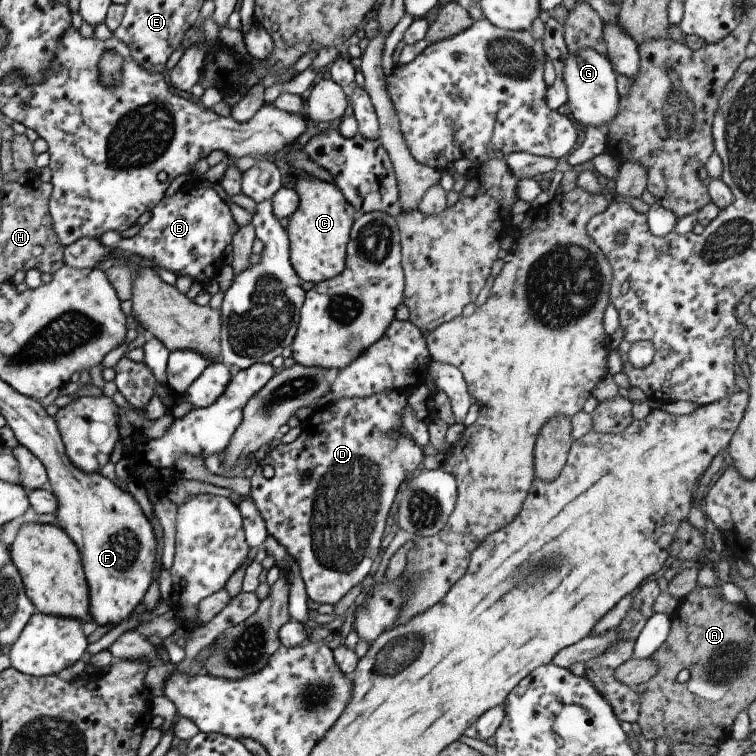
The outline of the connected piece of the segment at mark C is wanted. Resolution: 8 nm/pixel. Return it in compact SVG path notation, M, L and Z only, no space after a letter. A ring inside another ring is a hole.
M313 176L308 177L299 177L295 180L293 190L298 196L298 204L295 212L289 216L289 222L284 229L288 238L289 264L291 264L293 272L301 280L313 282L319 286L321 281L329 280L342 272L345 262L346 244L349 240L349 231L357 212L349 204L349 201L345 200L343 193L335 183L329 184L325 180L319 180L319 178L313 178Z

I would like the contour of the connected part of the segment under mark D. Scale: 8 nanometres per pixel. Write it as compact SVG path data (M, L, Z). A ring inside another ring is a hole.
M401 390L327 402L300 421L299 436L293 442L276 444L256 463L248 493L253 506L261 514L268 534L293 556L306 595L317 604L333 607L353 586L367 579L380 546L385 544L381 536L397 488L421 467L424 456L421 449L401 428L401 410L407 405L406 393ZM391 432L397 433L397 437L390 438ZM263 466L271 466L273 476L265 478L261 473Z

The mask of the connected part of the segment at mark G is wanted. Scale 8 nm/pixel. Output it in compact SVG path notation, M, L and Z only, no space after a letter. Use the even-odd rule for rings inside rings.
M581 48L577 54L569 54L563 62L563 84L567 93L567 106L573 118L581 126L595 126L604 128L607 122L612 122L617 114L618 92L616 89L616 72L608 58L591 50Z

